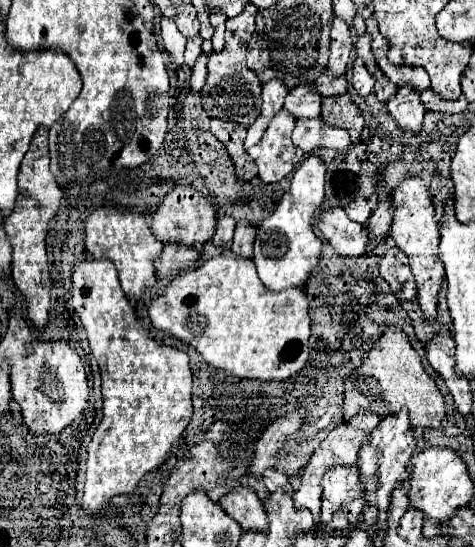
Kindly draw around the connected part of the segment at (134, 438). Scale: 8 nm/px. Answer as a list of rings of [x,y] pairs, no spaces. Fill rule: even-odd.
[[[86,253],[84,260],[76,264],[72,276],[72,310],[82,320],[90,350],[102,374],[104,418],[88,446],[88,472],[82,496],[82,510],[86,514],[98,514],[114,496],[134,494],[144,474],[156,470],[166,462],[170,448],[180,440],[192,418],[192,370],[186,352],[154,342],[140,326],[132,306],[120,288],[118,272],[112,261],[97,259]]]

